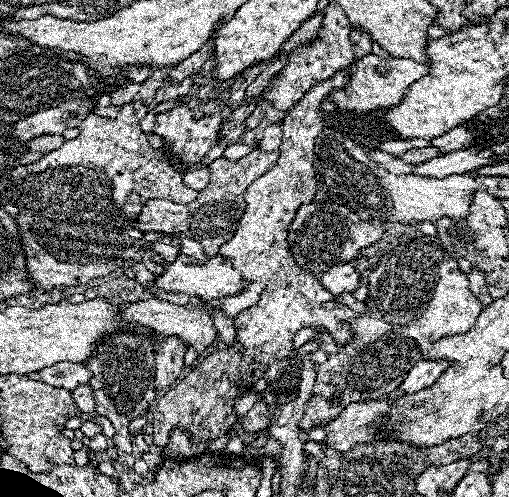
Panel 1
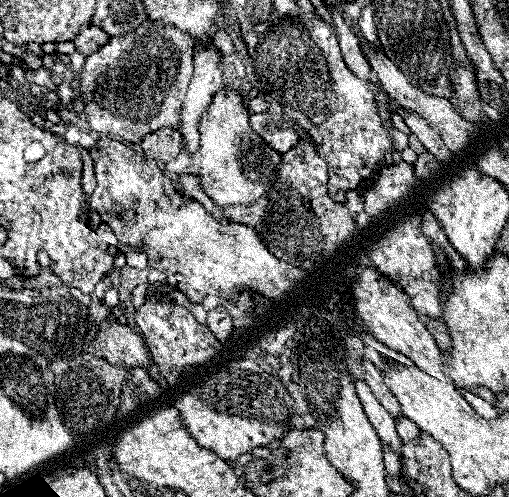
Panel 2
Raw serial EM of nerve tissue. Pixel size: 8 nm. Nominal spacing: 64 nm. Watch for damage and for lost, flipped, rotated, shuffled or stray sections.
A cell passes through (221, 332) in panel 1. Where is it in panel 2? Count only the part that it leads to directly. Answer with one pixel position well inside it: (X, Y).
(190, 187)

